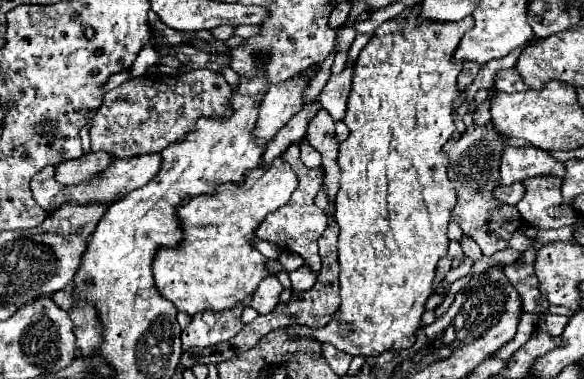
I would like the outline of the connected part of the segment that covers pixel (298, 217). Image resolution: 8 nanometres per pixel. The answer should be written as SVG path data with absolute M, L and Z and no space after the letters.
M289 145L287 151L281 155L281 159L285 159L285 163L289 163L295 169L295 173L299 177L299 185L293 191L293 199L289 199L289 203L279 207L275 213L269 213L263 219L263 223L257 227L255 235L259 239L275 243L283 251L301 255L303 261L305 261L305 267L309 267L315 275L319 275L321 261L319 261L319 253L317 253L317 239L323 235L323 231L329 225L329 221L327 221L325 211L319 209L313 203L313 199L315 199L315 195L317 195L317 191L319 191L319 187L323 183L323 171L321 169L309 169L309 167L305 167L301 163L301 159L299 159L299 145Z

